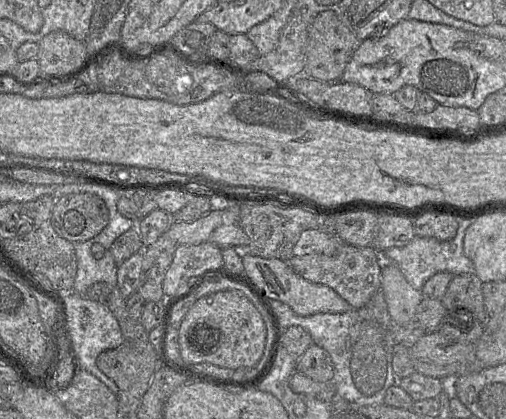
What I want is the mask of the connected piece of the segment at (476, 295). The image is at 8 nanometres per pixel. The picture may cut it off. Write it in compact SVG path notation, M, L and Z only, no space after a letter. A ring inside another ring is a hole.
M475 273L453 275L441 301L448 316L453 314L453 308L460 306L465 309L474 306L471 312L478 312L478 320L484 320L486 316L482 281Z

